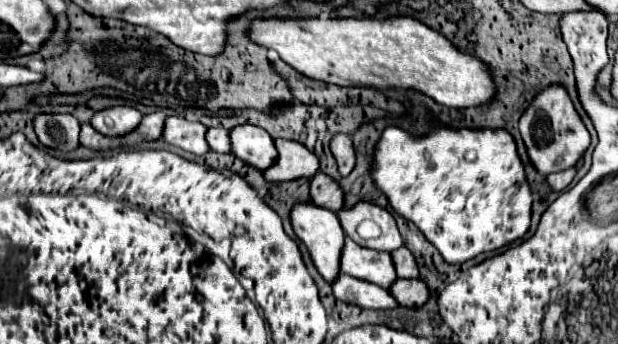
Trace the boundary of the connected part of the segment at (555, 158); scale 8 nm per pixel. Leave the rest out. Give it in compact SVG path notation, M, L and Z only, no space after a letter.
M552 84L544 92L538 94L538 98L532 102L532 106L522 114L518 130L522 134L526 154L532 162L532 166L540 174L552 174L562 172L566 168L572 168L578 164L584 150L590 146L590 134L578 116L578 112L572 106L572 100L568 98L566 90L558 84Z

